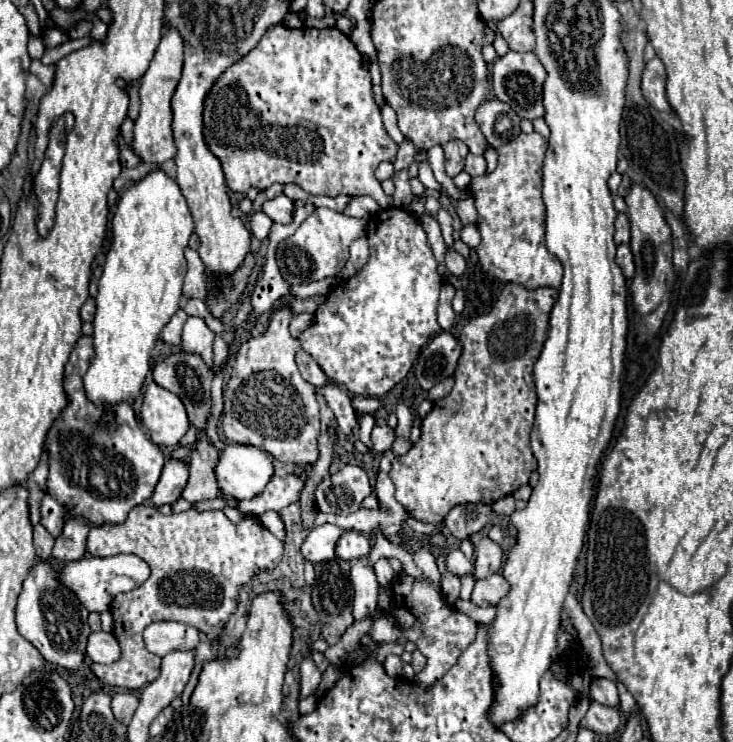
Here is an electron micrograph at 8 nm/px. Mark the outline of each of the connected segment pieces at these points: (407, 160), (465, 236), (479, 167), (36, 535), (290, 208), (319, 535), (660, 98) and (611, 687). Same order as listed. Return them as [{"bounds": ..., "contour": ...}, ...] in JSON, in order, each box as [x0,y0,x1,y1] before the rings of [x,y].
[{"bounds":[393,140,417,171],"contour":[[[404,140],[400,144],[396,158],[393,162],[396,171],[407,169],[413,162],[417,150],[415,146],[408,140]]]},{"bounds":[461,225,479,247],"contour":[[[467,225],[467,227],[463,227],[463,231],[461,231],[461,239],[463,239],[469,247],[477,247],[477,243],[479,243],[479,231],[477,231],[477,227],[475,227],[475,225]]]},{"bounds":[465,153,487,177],"contour":[[[469,153],[465,157],[465,171],[471,175],[471,177],[477,177],[477,175],[485,175],[487,173],[487,161],[483,155],[473,155]]]},{"bounds":[33,525,55,559],"contour":[[[43,525],[33,527],[33,545],[35,545],[35,551],[41,559],[47,559],[51,555],[53,543],[55,543],[55,539],[51,537],[51,533]]]},{"bounds":[263,195,295,225],"contour":[[[281,195],[277,199],[269,199],[263,203],[263,213],[267,213],[277,223],[285,223],[285,225],[291,223],[293,211],[295,211],[295,203],[285,195]]]},{"bounds":[301,523,343,565],"contour":[[[329,523],[321,527],[313,527],[301,545],[301,553],[305,561],[313,565],[321,561],[329,561],[335,555],[335,545],[341,533],[343,529],[339,529],[337,525],[329,525]]]},{"bounds":[643,57,671,113],"contour":[[[659,57],[651,59],[647,65],[645,65],[645,71],[643,71],[643,97],[659,111],[665,111],[665,113],[671,113],[671,105],[667,101],[667,95],[665,95],[665,69],[663,69],[663,61]]]},{"bounds":[589,677,619,707],"contour":[[[593,677],[591,681],[591,693],[589,693],[595,701],[599,701],[601,705],[609,705],[609,707],[617,707],[619,705],[619,693],[613,681],[609,679],[599,679]]]}]

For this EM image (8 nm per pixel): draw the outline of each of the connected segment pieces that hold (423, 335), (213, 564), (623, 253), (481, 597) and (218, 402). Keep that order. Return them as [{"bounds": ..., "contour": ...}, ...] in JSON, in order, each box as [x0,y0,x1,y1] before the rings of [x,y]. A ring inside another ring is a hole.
[{"bounds":[299,207,441,397],"contour":[[[389,207],[375,213],[367,225],[367,237],[371,243],[367,265],[327,295],[315,311],[313,327],[299,339],[337,385],[345,385],[353,395],[381,397],[407,377],[421,347],[441,331],[437,323],[441,277],[423,227],[405,209]],[[401,237],[411,243],[407,255],[397,249]]]},{"bounds":[87,505,283,689],"contour":[[[137,505],[135,509],[131,509],[131,513],[123,525],[93,527],[91,537],[87,537],[87,551],[95,557],[135,553],[141,559],[145,559],[151,567],[151,577],[139,589],[119,593],[115,597],[115,601],[111,603],[111,615],[115,621],[113,635],[117,637],[117,641],[121,645],[119,661],[111,663],[111,665],[91,663],[91,671],[99,677],[101,683],[127,687],[127,689],[139,689],[139,687],[145,687],[147,683],[155,681],[155,677],[159,677],[159,665],[161,665],[161,659],[145,649],[143,629],[151,621],[181,621],[181,623],[193,625],[197,631],[205,633],[209,643],[217,643],[227,619],[237,611],[241,587],[251,583],[251,579],[257,571],[267,571],[267,569],[273,569],[275,565],[279,565],[281,555],[283,555],[283,545],[275,535],[271,535],[271,531],[265,525],[261,525],[261,521],[255,515],[245,515],[239,523],[231,523],[223,511],[189,509],[185,513],[163,515],[157,507]]]},{"bounds":[615,245,635,279],"contour":[[[619,245],[619,247],[617,247],[615,263],[621,267],[621,271],[623,271],[623,275],[625,275],[627,279],[633,277],[633,273],[635,273],[635,265],[633,265],[633,255],[631,255],[629,245]]]},{"bounds":[471,573,509,607],"contour":[[[493,573],[491,577],[475,581],[471,603],[479,605],[479,607],[493,607],[507,591],[509,591],[509,585],[503,579],[503,575],[501,573]]]},{"bounds":[207,367,273,499],"contour":[[[225,367],[215,375],[213,379],[213,413],[208,421],[207,436],[212,444],[221,449],[221,457],[219,463],[215,467],[217,473],[217,481],[219,481],[219,489],[225,497],[235,497],[235,499],[253,499],[257,497],[265,485],[269,483],[271,475],[273,475],[273,461],[271,455],[265,453],[259,447],[253,445],[235,445],[235,443],[224,443],[219,439],[217,434],[217,423],[219,423],[219,415],[223,411],[223,399],[221,399],[221,391],[223,391],[223,379],[225,379]]]}]

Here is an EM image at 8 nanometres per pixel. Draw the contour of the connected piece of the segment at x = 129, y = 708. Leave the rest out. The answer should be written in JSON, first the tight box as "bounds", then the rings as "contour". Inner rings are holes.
{"bounds":[113,693,139,725],"contour":[[[123,693],[123,695],[115,695],[113,697],[113,713],[115,719],[123,725],[129,725],[135,709],[139,705],[139,699],[133,693]]]}

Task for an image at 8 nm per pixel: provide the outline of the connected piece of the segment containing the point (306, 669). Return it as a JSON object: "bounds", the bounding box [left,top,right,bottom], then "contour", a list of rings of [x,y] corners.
{"bounds":[299,659,321,699],"contour":[[[303,659],[301,665],[299,665],[299,671],[301,671],[301,691],[299,691],[299,699],[305,699],[309,695],[315,693],[319,681],[321,681],[321,673],[317,671],[315,663],[311,659]]]}

